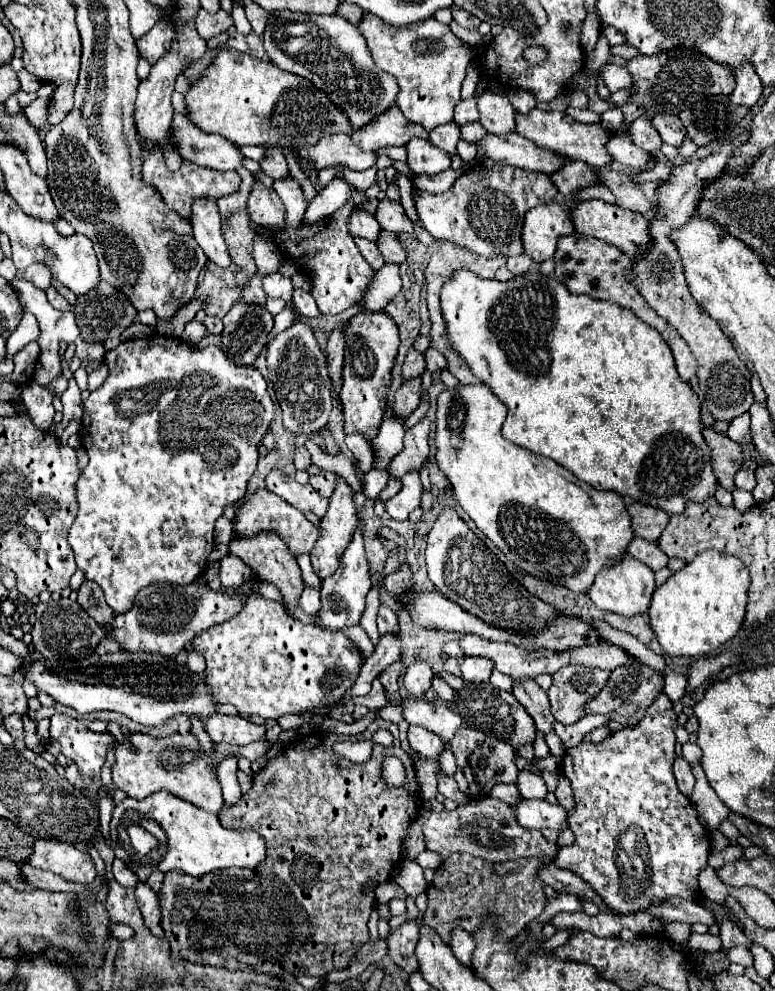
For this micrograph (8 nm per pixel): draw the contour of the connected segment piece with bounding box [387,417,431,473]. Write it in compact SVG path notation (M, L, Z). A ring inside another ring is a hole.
M425 417L417 421L411 429L405 431L405 447L399 455L393 457L387 467L389 473L407 473L409 469L421 469L425 457L429 457L429 431L431 421Z

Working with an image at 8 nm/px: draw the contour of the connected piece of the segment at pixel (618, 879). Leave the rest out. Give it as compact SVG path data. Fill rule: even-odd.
M661 693L637 727L615 731L601 743L581 741L577 747L567 749L563 757L561 771L571 781L575 799L575 811L569 813L569 829L575 835L575 843L559 849L555 865L587 881L601 901L617 913L643 911L669 897L691 901L699 897L697 877L707 867L711 841L709 831L699 823L693 803L675 787L671 771L675 761L675 727L673 703Z

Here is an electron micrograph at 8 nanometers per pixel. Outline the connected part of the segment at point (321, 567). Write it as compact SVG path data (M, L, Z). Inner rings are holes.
M337 477L337 487L335 487L335 493L331 495L331 501L329 501L329 509L325 513L325 517L321 519L319 523L319 539L315 543L315 547L311 549L311 565L313 565L313 573L321 579L329 577L337 567L339 567L339 561L343 557L343 551L347 549L347 545L351 543L351 537L353 537L353 531L357 529L357 509L355 509L355 503L353 503L353 497L355 493L351 491L351 487Z

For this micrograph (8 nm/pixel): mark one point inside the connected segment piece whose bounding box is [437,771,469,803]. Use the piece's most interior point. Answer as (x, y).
(447, 787)

